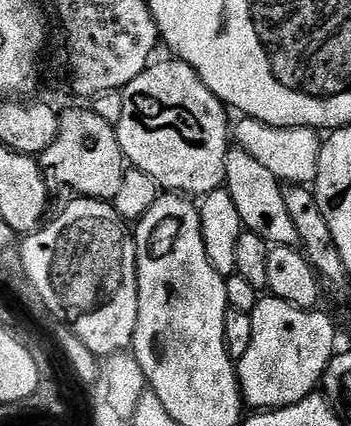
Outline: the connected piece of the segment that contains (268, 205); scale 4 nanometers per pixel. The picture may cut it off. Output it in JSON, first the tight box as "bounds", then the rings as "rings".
{"bounds":[224,145,298,245],"rings":[[[241,145],[231,146],[226,154],[226,182],[224,189],[236,201],[236,209],[242,218],[245,230],[254,231],[261,239],[271,245],[294,245],[298,243],[296,224],[288,213],[288,204],[284,202],[284,187],[252,153],[248,153]]]}

